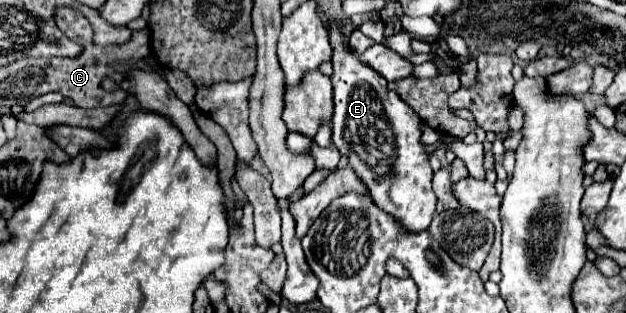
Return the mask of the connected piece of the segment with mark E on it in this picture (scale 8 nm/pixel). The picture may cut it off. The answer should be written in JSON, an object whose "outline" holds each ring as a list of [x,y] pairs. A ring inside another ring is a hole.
{"outline":[[[330,17],[326,31],[334,49],[334,145],[348,159],[350,169],[366,185],[378,207],[398,217],[408,231],[428,229],[436,211],[436,195],[432,191],[434,171],[428,161],[428,149],[420,139],[422,119],[414,115],[414,109],[396,91],[388,89],[386,79],[378,71],[360,61],[358,51],[346,43],[340,19]]]}

